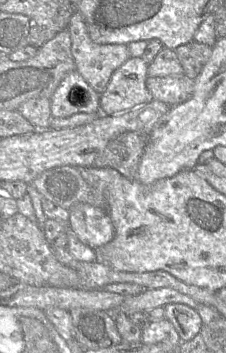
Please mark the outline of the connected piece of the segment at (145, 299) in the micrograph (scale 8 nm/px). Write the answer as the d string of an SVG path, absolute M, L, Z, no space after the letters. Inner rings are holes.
M160 288L144 290L136 296L125 297L125 301L115 311L120 311L130 316L136 312L147 312L172 303L184 304L195 310L199 306L198 302L185 294L170 288Z

